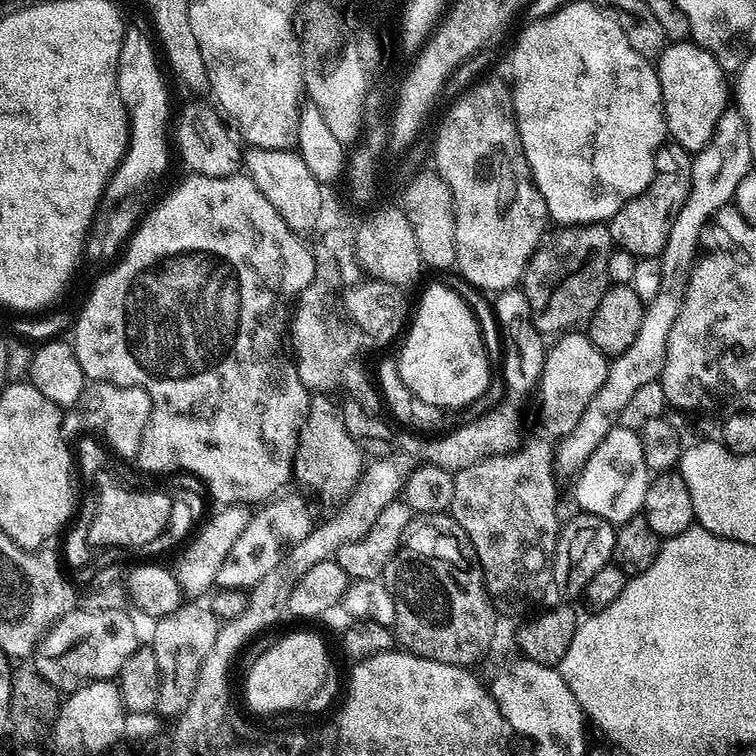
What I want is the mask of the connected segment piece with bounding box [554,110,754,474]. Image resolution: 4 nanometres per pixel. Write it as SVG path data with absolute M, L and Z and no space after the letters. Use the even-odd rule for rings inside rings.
M739 111L724 112L722 118L718 118L718 126L714 126L710 142L701 152L692 156L690 194L682 210L678 210L670 238L666 238L666 246L659 255L662 262L662 286L658 290L658 298L646 305L642 326L634 342L630 342L628 349L609 363L606 382L598 394L590 398L590 406L586 406L582 412L578 426L570 434L559 437L555 445L554 464L561 473L572 474L581 469L598 444L606 438L606 434L620 424L622 410L626 410L635 392L642 386L659 381L660 371L666 362L666 342L670 342L670 330L682 310L688 279L692 277L692 265L696 263L702 248L704 230L718 214L718 210L733 203L738 182L742 182L742 178L746 178L746 174L753 171L753 168L754 157L750 154L750 134L746 130L746 122L740 117Z

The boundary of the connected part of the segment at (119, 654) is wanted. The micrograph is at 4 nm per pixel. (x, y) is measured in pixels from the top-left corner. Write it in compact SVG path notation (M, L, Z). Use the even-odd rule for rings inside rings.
M128 610L80 611L66 613L44 636L34 657L36 671L58 690L75 690L84 684L91 684L93 680L119 677L122 662L126 662L138 646L136 624Z

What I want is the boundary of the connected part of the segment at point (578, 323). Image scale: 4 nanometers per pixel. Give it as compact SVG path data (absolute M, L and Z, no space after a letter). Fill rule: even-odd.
M607 223L574 224L560 226L555 230L557 232L549 231L539 246L536 247L535 254L532 255L526 266L522 281L522 290L530 302L532 321L541 334L549 334L548 332L563 334L587 325L588 319L594 314L594 310L598 310L598 302L602 302L602 294L606 294L606 290L610 286L608 267L614 245Z

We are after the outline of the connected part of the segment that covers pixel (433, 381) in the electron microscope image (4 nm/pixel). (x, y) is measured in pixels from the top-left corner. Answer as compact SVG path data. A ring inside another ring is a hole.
M442 282L430 285L421 294L420 305L417 308L415 305L403 340L396 365L402 374L402 382L406 382L408 389L422 398L422 402L463 410L486 390L490 365L478 322L470 306Z

